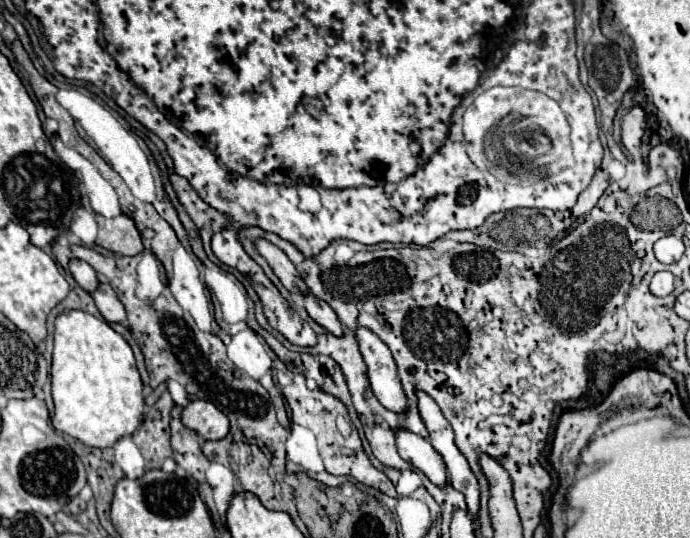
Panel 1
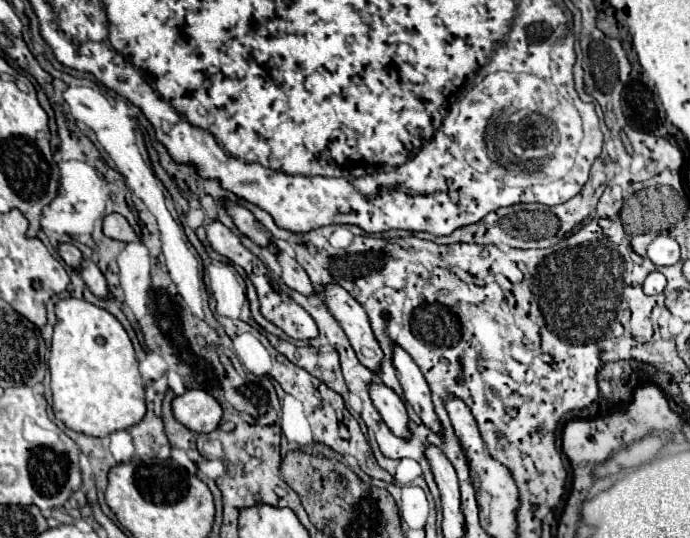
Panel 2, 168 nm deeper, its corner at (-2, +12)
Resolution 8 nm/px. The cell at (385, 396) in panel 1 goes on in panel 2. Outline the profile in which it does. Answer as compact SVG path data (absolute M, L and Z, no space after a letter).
M341 286L325 288L325 304L345 330L353 350L357 352L359 362L371 372L377 372L383 364L383 350L371 330L371 322L363 306Z

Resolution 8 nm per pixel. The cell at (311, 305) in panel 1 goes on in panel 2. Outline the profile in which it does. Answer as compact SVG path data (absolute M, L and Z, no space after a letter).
M279 252L277 260L279 260L281 268L283 268L281 278L283 278L283 282L285 282L289 288L293 288L293 290L301 292L301 294L303 294L303 296L307 296L307 298L315 296L315 290L313 290L313 284L311 284L311 280L309 280L307 272L297 264L297 260L295 260L295 258L287 256L285 252Z

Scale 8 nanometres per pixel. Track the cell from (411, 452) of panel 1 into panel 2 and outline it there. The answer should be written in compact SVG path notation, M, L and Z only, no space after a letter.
M371 384L371 400L379 414L383 416L389 430L399 438L411 438L409 430L409 414L405 402L385 384Z

